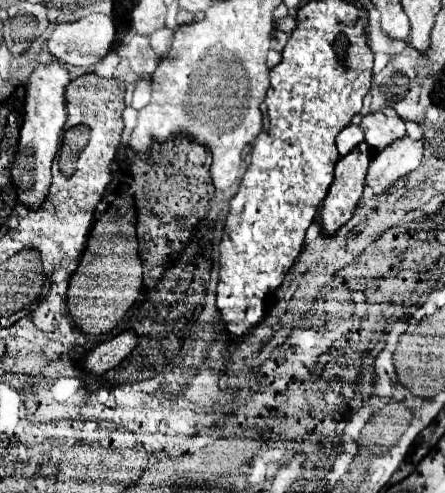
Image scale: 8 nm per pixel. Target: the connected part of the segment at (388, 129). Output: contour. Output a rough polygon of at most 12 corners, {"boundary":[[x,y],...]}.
{"boundary":[[391,108],[363,116],[365,142],[383,150],[407,134]]}

